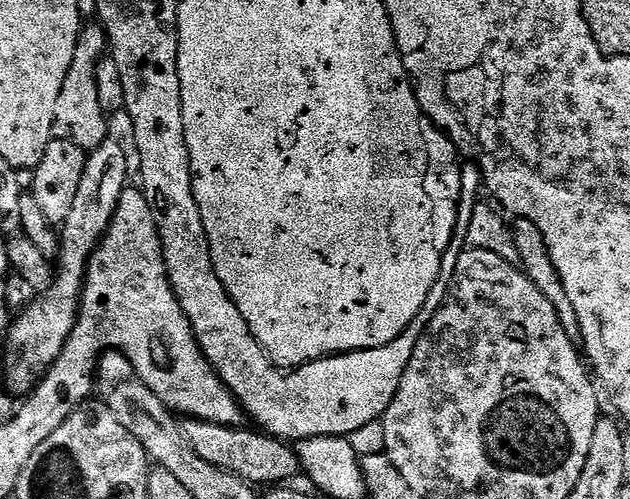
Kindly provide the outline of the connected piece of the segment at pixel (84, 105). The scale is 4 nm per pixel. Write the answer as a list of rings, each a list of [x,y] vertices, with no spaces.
[[[83,25],[78,34],[76,56],[72,56],[72,68],[68,68],[68,76],[64,76],[64,88],[60,88],[60,97],[56,99],[53,137],[71,142],[85,152],[100,148],[100,144],[108,141],[108,115],[101,110],[97,96],[97,72],[100,69],[98,61],[104,58],[107,50],[106,33],[102,31],[101,26]]]

